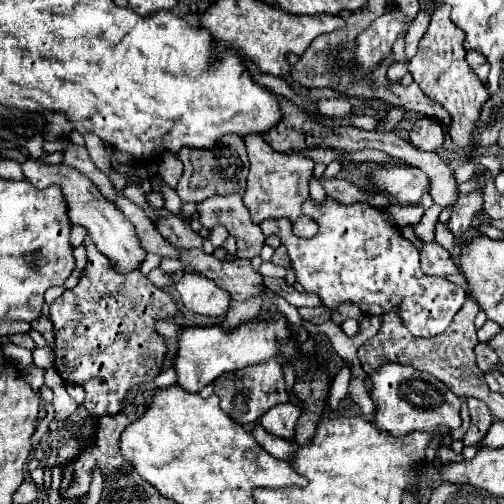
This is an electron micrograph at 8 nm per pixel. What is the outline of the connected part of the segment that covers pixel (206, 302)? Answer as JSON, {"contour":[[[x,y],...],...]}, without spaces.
{"contour":[[[185,272],[177,282],[177,292],[181,302],[197,314],[219,318],[229,310],[231,298],[227,292],[197,272]]]}

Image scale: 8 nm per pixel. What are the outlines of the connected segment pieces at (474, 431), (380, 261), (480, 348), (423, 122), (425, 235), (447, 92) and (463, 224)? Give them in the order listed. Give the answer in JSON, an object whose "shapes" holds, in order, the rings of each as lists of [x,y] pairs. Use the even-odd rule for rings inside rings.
{"shapes":[[[[465,398],[469,412],[471,412],[471,426],[467,430],[467,434],[463,436],[463,444],[465,446],[477,446],[483,442],[489,426],[493,424],[493,416],[491,410],[477,398]]],[[[327,198],[321,208],[317,208],[313,204],[313,200],[307,200],[303,204],[303,214],[313,218],[319,226],[319,232],[311,238],[295,236],[289,228],[287,218],[263,220],[261,230],[267,232],[265,236],[277,234],[281,238],[281,242],[289,250],[289,258],[291,258],[291,266],[295,270],[297,282],[305,288],[305,292],[317,294],[329,310],[335,310],[339,304],[345,304],[345,302],[353,302],[361,308],[363,314],[375,314],[375,316],[383,316],[385,312],[397,310],[403,324],[407,326],[407,330],[413,336],[427,338],[427,336],[441,334],[451,324],[457,310],[463,306],[463,302],[465,302],[463,288],[457,284],[451,284],[449,280],[445,280],[441,276],[425,274],[419,266],[419,250],[415,248],[415,244],[411,240],[407,240],[397,226],[391,226],[391,222],[385,218],[385,214],[379,208],[373,208],[373,206],[361,204],[361,202],[343,206],[343,204]]],[[[479,342],[475,346],[475,356],[477,356],[477,366],[483,370],[483,372],[491,372],[491,370],[499,370],[499,362],[495,358],[495,352],[485,344],[485,342]]],[[[419,118],[411,128],[409,142],[419,150],[435,152],[443,144],[443,128],[433,118]]],[[[433,204],[431,208],[427,208],[427,210],[425,210],[423,218],[421,218],[415,226],[411,226],[411,228],[415,230],[415,236],[417,236],[419,240],[423,240],[423,242],[433,242],[433,234],[435,234],[437,216],[439,216],[439,212],[443,209],[444,207]]],[[[435,4],[429,30],[421,38],[417,54],[409,60],[409,72],[413,80],[419,84],[419,88],[431,100],[443,104],[447,112],[453,116],[453,124],[449,128],[453,142],[465,150],[471,150],[473,148],[471,128],[473,128],[473,122],[479,118],[479,108],[489,98],[489,92],[483,86],[483,82],[477,78],[477,74],[469,68],[465,60],[465,48],[463,48],[463,30],[455,28],[449,14],[451,14],[449,4]]],[[[479,186],[469,194],[459,194],[459,200],[455,202],[449,220],[449,228],[455,234],[457,244],[463,240],[463,232],[471,226],[475,214],[481,210],[481,204],[483,204],[483,190]]]]}

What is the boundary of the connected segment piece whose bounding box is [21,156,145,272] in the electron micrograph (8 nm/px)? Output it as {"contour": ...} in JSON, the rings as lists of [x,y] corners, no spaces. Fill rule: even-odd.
{"contour":[[[27,156],[21,166],[23,166],[25,178],[35,188],[43,190],[43,188],[47,188],[51,184],[59,184],[61,186],[63,198],[67,200],[67,216],[69,216],[71,224],[73,226],[83,226],[87,230],[87,236],[99,248],[99,252],[109,256],[111,264],[115,264],[115,268],[119,272],[135,270],[145,260],[145,250],[139,246],[139,240],[135,236],[133,224],[125,218],[125,214],[111,200],[107,200],[97,190],[97,186],[87,176],[83,176],[79,170],[75,170],[71,166],[65,166],[65,164],[51,164],[51,166],[47,166],[43,160],[37,160],[37,158],[31,158],[31,156]]]}

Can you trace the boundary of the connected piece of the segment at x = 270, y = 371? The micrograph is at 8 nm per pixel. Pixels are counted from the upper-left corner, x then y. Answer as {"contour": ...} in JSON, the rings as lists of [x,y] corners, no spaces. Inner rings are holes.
{"contour":[[[275,358],[267,360],[265,364],[247,366],[243,370],[233,372],[233,374],[219,376],[209,386],[209,392],[215,392],[221,398],[221,410],[241,426],[255,424],[257,420],[261,420],[265,410],[273,408],[275,404],[289,402],[289,394],[285,390],[285,380],[283,380],[283,370],[281,370],[281,364]]]}

